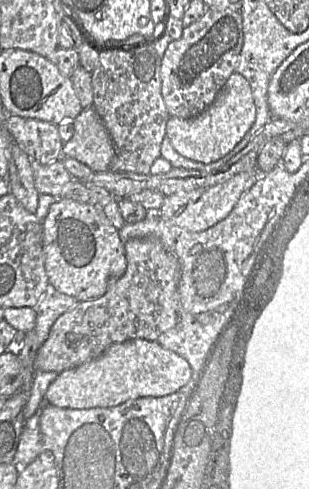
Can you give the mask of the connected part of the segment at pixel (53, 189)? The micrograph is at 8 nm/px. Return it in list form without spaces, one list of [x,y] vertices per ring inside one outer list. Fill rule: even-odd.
[[[31,159],[31,165],[38,193],[61,198],[63,186],[72,179],[62,161],[56,160],[48,164],[41,164]]]

